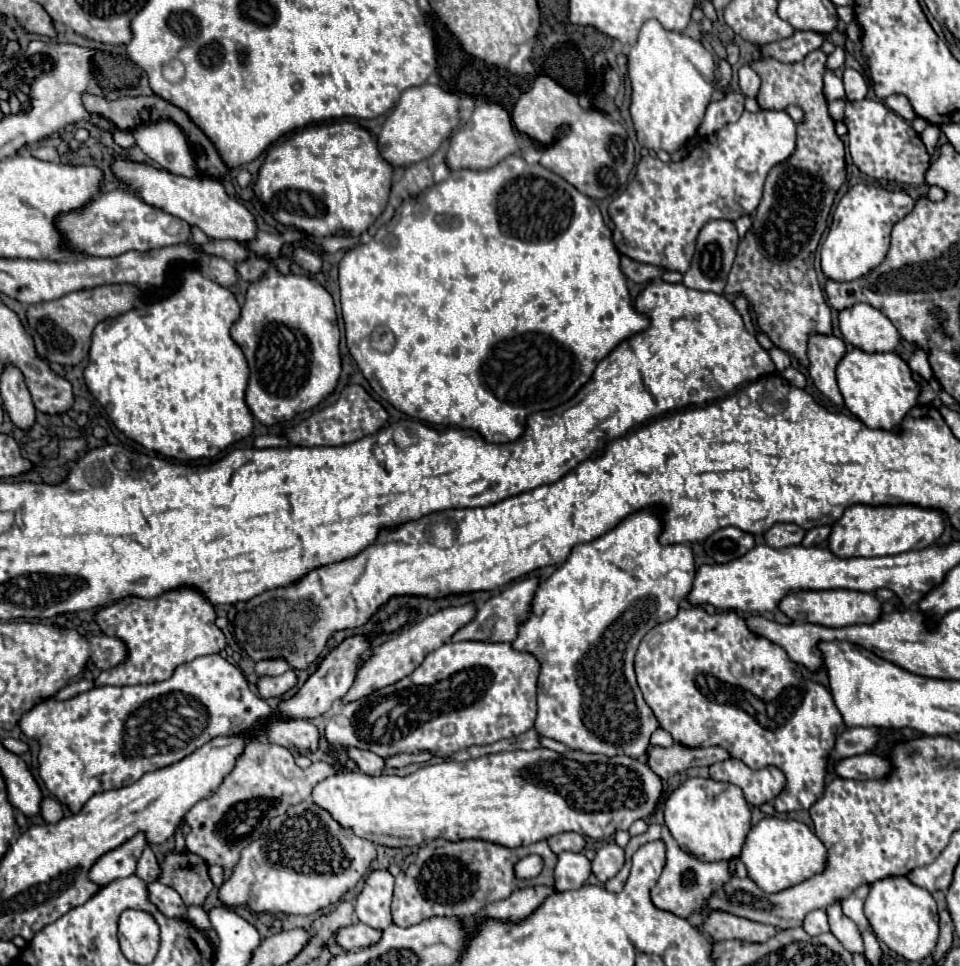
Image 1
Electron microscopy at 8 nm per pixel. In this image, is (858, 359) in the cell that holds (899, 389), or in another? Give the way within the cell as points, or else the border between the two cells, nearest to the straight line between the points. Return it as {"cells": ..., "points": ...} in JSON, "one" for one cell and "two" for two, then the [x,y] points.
{"cells":"one","points":[[899,388],[890,380]]}

